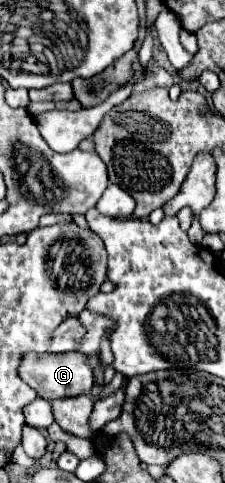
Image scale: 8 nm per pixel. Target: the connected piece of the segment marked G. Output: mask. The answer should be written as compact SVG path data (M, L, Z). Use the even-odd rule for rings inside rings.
M30 351L20 361L18 371L20 371L20 377L24 379L24 383L28 383L38 393L38 397L42 397L46 401L54 401L54 399L62 399L62 397L76 397L80 393L90 393L90 389L94 385L94 373L92 373L92 367L88 365L88 357L80 355L78 351L60 353L60 355L52 355L52 353L36 355Z

